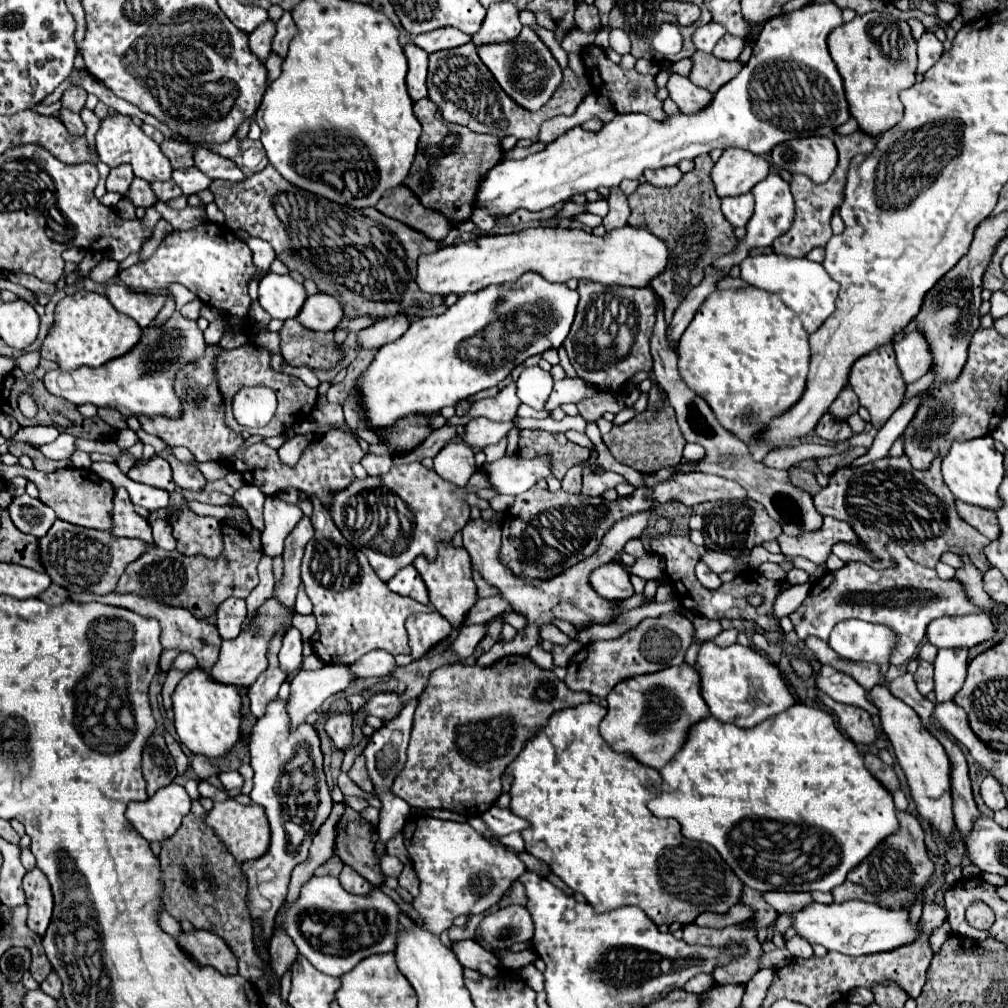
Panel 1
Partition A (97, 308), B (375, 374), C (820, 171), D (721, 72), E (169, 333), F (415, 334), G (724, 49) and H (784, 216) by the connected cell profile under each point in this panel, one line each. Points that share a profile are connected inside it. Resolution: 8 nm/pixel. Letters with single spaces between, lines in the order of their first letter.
A
B F
C
D
E
G
H

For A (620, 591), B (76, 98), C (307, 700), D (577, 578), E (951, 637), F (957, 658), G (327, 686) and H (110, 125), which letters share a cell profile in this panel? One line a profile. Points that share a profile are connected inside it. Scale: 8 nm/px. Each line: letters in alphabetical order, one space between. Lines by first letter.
A
B
C G
D
E
F
H

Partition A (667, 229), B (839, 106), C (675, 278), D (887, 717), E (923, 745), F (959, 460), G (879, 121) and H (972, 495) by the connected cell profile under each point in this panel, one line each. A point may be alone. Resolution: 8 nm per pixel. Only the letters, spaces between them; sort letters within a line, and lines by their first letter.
A C
B
D E
F H
G

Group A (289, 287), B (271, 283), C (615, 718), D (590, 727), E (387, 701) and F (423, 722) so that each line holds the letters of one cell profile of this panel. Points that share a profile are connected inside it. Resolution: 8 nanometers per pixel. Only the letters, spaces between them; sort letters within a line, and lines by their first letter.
A B
C
D
E
F

